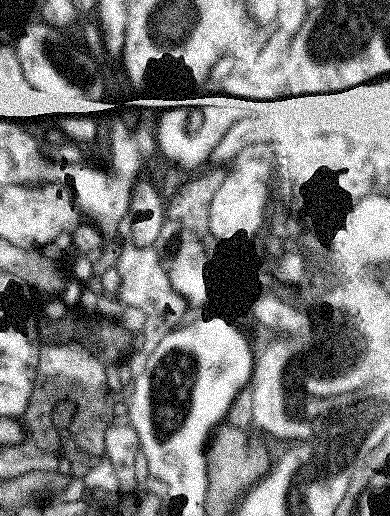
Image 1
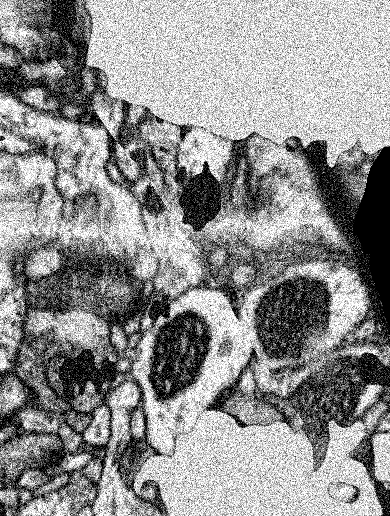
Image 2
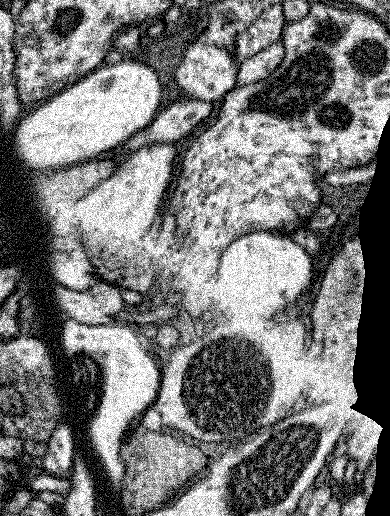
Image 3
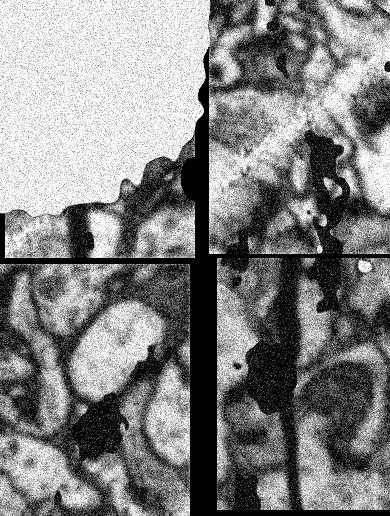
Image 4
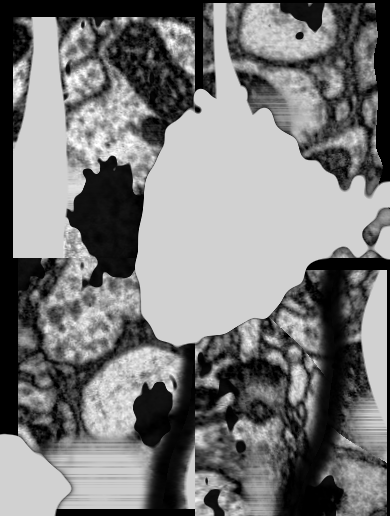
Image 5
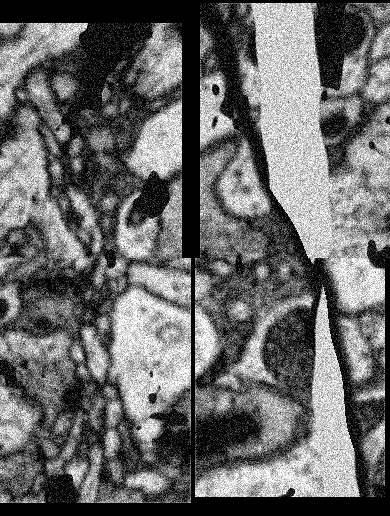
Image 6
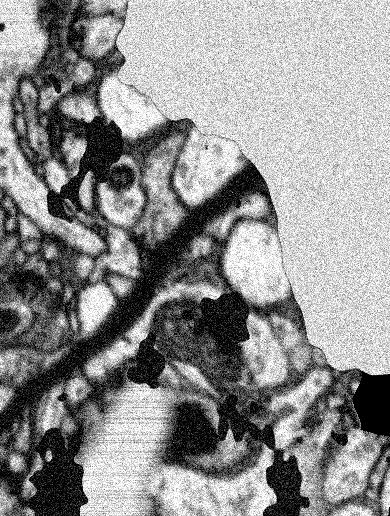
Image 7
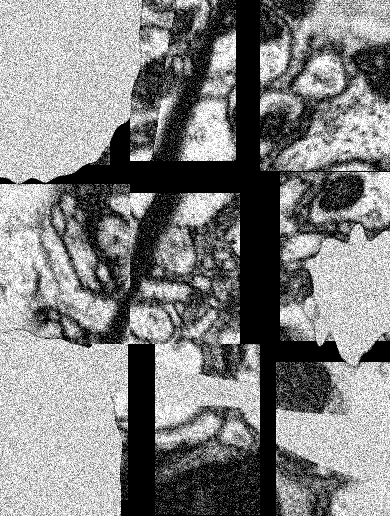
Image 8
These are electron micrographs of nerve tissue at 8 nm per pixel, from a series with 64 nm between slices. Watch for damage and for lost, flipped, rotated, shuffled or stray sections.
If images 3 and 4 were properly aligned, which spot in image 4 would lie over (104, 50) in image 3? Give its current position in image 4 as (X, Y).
(105, 292)

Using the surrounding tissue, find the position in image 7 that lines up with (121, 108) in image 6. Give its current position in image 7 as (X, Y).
(72, 70)

